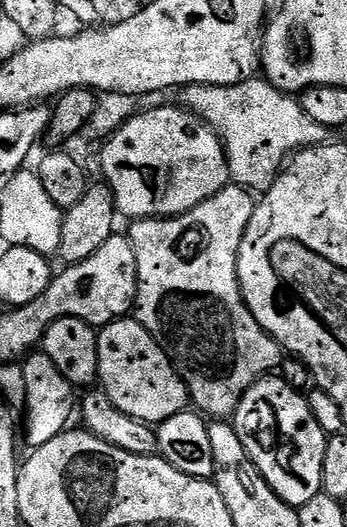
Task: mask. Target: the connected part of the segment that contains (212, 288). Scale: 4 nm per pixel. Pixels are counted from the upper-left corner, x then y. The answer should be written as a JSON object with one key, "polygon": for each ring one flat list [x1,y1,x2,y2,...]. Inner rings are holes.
{"polygon":[[229,183,189,213,181,213,179,217,140,219,130,232,138,263,135,320,172,360,176,372,188,385,191,404,212,419,231,418,244,392,261,377,279,370,276,368,282,358,280,344,264,332,258,319,254,319,238,283,238,247,254,208,254,197,248,193,251,192,245,186]]}

